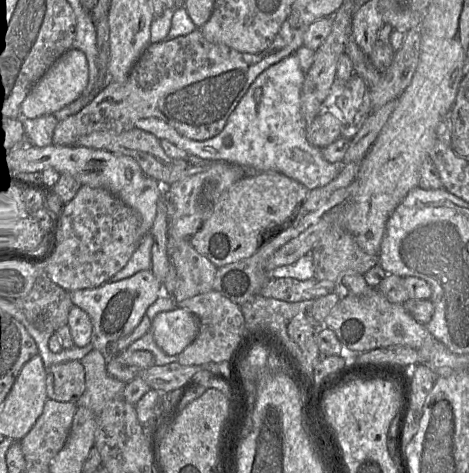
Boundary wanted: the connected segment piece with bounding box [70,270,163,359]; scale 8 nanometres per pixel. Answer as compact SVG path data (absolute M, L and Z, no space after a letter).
M143 270L117 282L74 291L70 293L70 298L73 305L85 311L91 320L91 344L93 348L100 351L108 359L116 356L109 353L109 345L130 334L139 325L148 307L162 293L163 285L156 279L152 271Z

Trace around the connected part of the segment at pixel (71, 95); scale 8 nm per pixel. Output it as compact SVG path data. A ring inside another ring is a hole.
M69 49L46 71L36 85L25 95L18 107L22 118L35 119L53 114L69 105L84 92L88 82L88 66L84 53Z

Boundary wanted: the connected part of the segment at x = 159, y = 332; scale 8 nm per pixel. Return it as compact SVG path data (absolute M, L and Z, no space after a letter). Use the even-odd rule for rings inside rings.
M176 307L158 313L151 320L150 332L163 352L179 355L197 337L199 320L190 311Z

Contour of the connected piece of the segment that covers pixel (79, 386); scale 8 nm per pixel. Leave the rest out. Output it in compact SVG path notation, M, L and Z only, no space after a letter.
M80 361L64 362L46 369L48 400L76 403L85 389L85 372Z

